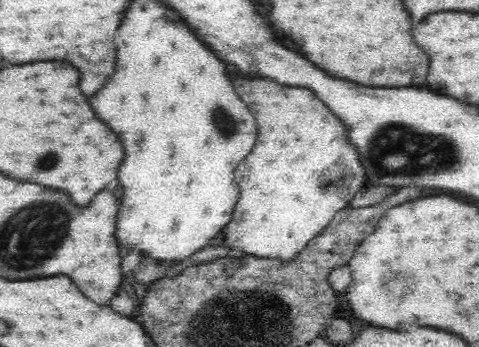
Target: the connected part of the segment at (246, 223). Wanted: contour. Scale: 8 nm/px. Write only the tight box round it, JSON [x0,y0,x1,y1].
[221,79,366,261]

